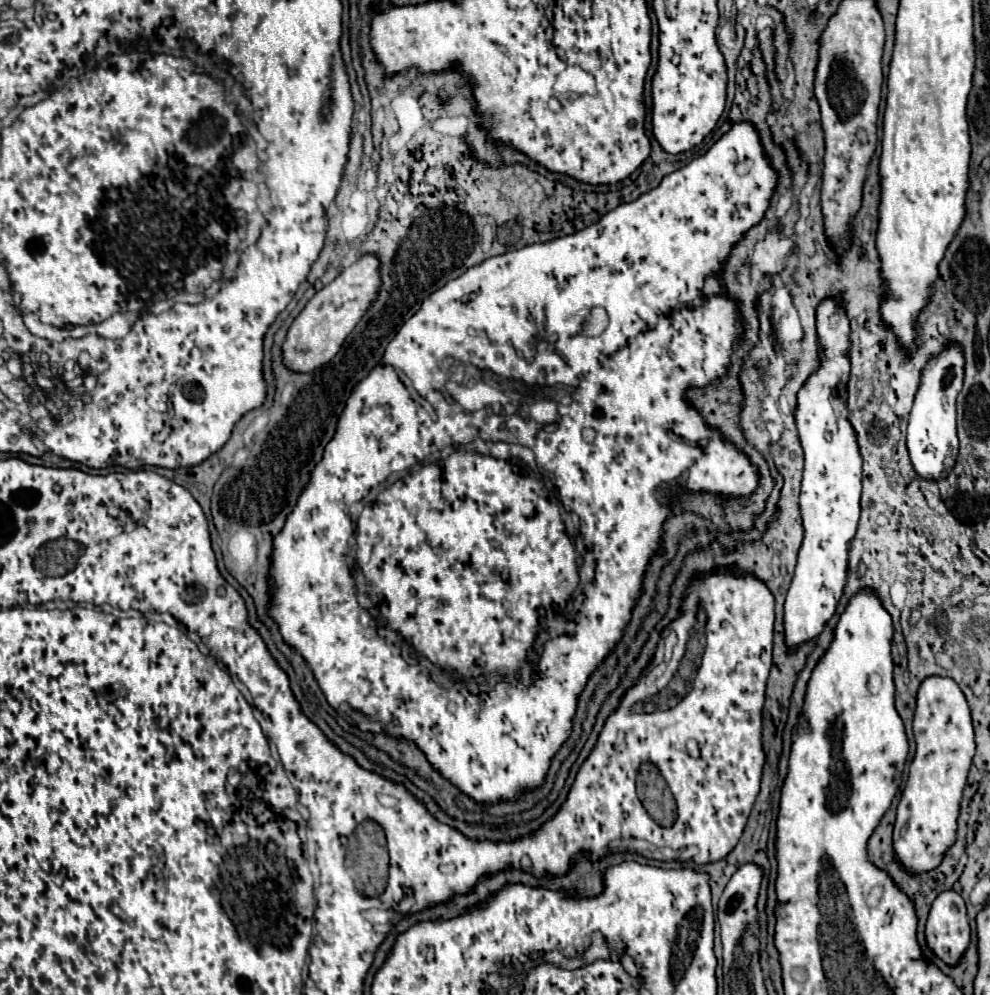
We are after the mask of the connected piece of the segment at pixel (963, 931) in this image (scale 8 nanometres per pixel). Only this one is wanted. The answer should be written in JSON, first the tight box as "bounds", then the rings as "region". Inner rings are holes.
{"bounds":[924,891,970,967],"region":[[[946,891],[936,897],[936,901],[932,905],[932,913],[928,913],[924,933],[926,933],[926,945],[932,949],[932,953],[938,959],[942,959],[950,967],[960,963],[962,955],[966,953],[966,949],[970,945],[970,923],[968,923],[964,899],[956,891]]]}

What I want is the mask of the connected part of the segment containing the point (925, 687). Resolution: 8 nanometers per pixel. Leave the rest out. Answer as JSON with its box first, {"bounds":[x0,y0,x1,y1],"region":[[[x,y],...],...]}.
{"bounds":[894,677,974,873],"region":[[[928,677],[920,685],[918,707],[914,713],[914,739],[916,739],[916,757],[910,765],[908,781],[902,791],[894,821],[894,853],[898,863],[908,873],[926,873],[942,863],[946,851],[956,841],[956,819],[960,811],[960,799],[974,757],[974,729],[972,729],[970,709],[964,693],[952,679]]]}

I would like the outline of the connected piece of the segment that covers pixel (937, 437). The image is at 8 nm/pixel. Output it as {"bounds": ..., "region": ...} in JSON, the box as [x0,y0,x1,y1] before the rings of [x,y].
{"bounds":[908,339,964,479],"region":[[[948,339],[940,353],[930,355],[922,373],[920,387],[914,397],[908,423],[908,451],[916,471],[926,479],[946,477],[958,457],[956,437],[956,397],[964,381],[964,349],[962,343]]]}

